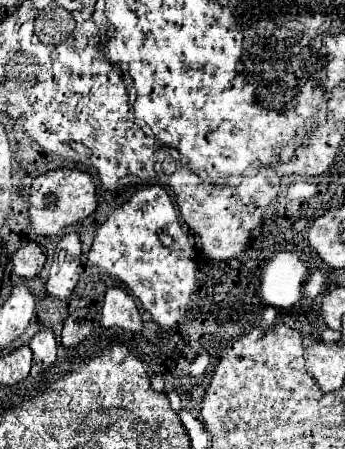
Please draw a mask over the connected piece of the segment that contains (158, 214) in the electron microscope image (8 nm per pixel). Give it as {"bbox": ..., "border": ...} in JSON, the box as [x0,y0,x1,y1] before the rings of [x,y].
{"bbox":[88,184,196,330],"border":[[[154,184],[132,194],[132,198],[98,228],[88,252],[88,266],[96,266],[120,280],[160,328],[174,330],[184,318],[196,288],[194,258],[196,252],[188,242],[188,234],[182,230],[168,192]]]}

